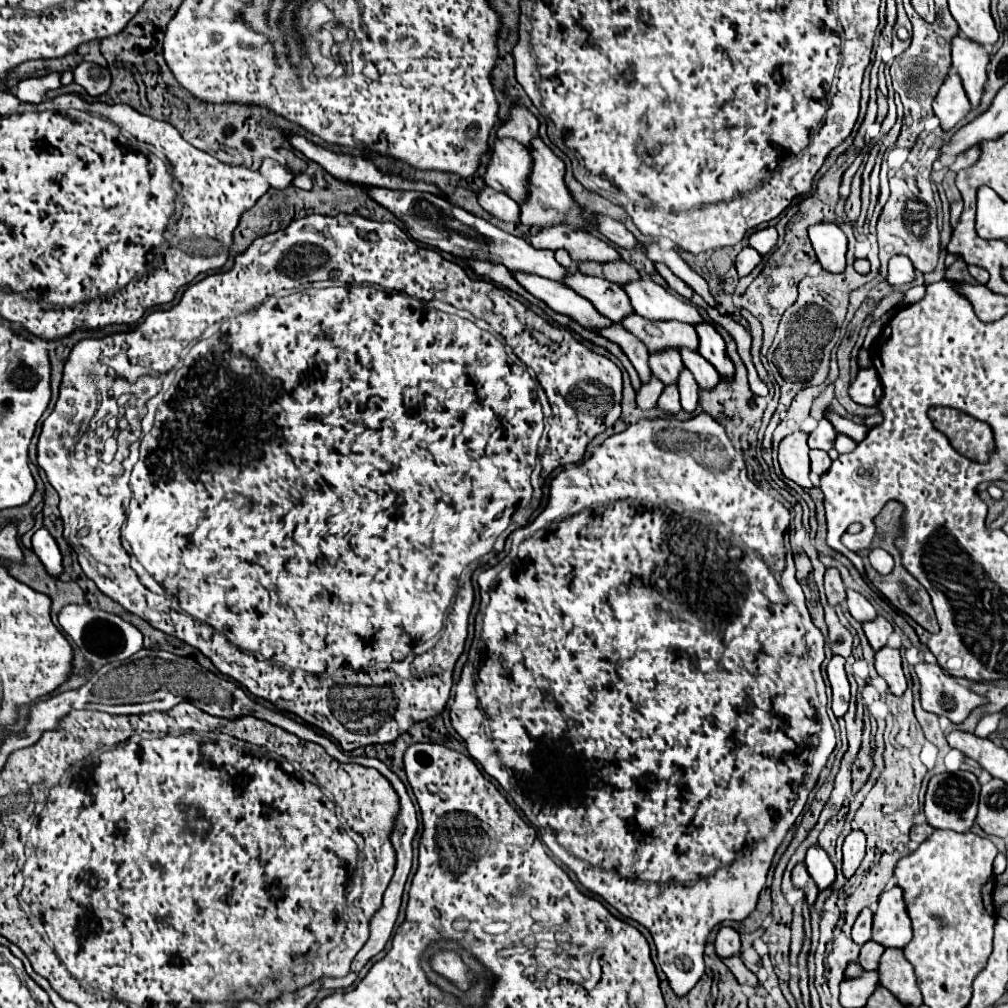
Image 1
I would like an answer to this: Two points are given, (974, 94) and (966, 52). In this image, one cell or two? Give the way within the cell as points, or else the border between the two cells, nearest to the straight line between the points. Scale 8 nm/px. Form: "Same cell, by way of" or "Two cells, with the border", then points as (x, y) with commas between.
Same cell, by way of (972, 73)

